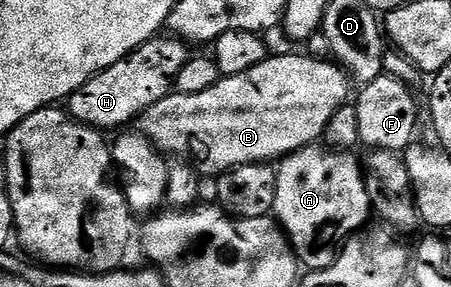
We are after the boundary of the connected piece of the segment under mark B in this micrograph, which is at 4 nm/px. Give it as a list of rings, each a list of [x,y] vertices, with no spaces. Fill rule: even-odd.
[[[272,53],[254,65],[254,69],[223,76],[213,87],[202,93],[173,93],[158,101],[158,105],[150,105],[150,109],[146,109],[146,113],[138,120],[138,130],[161,153],[191,161],[201,176],[219,177],[247,163],[272,163],[298,149],[313,146],[323,136],[334,113],[338,113],[338,109],[349,102],[348,83],[348,72],[328,59],[315,59],[307,53]]]

